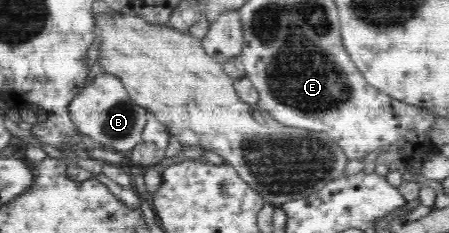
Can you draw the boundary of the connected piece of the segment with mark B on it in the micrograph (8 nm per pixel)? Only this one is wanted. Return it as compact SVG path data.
M98 75L70 103L68 113L78 132L114 151L126 155L141 141L146 128L148 112L130 98L120 79L114 75Z

